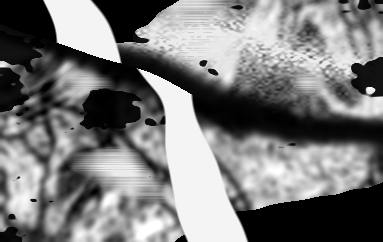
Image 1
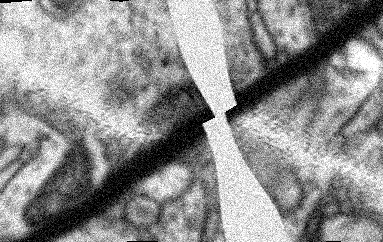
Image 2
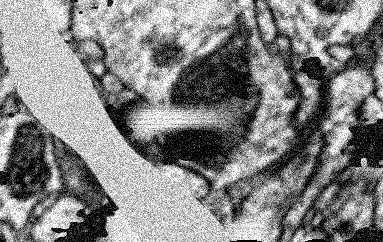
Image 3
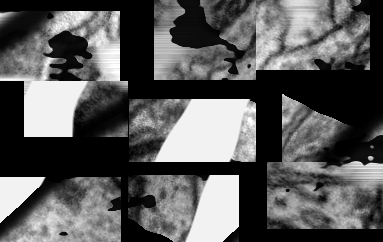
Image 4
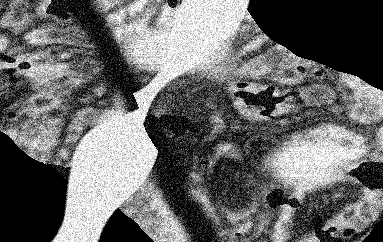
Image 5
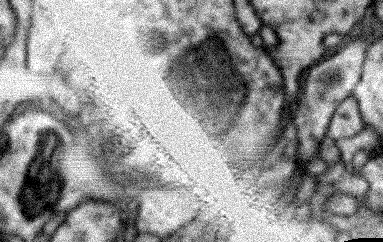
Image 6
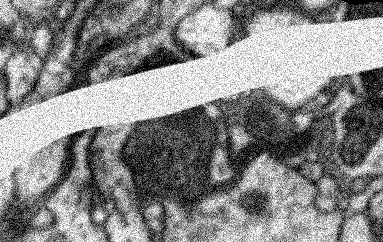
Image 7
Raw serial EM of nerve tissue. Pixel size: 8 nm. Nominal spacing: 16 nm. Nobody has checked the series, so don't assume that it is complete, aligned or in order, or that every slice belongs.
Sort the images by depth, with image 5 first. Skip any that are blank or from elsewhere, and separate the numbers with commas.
5, 2, 1, 6, 4, 7, 3

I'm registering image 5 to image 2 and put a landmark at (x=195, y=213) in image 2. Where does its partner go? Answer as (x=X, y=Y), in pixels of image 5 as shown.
(x=262, y=62)

